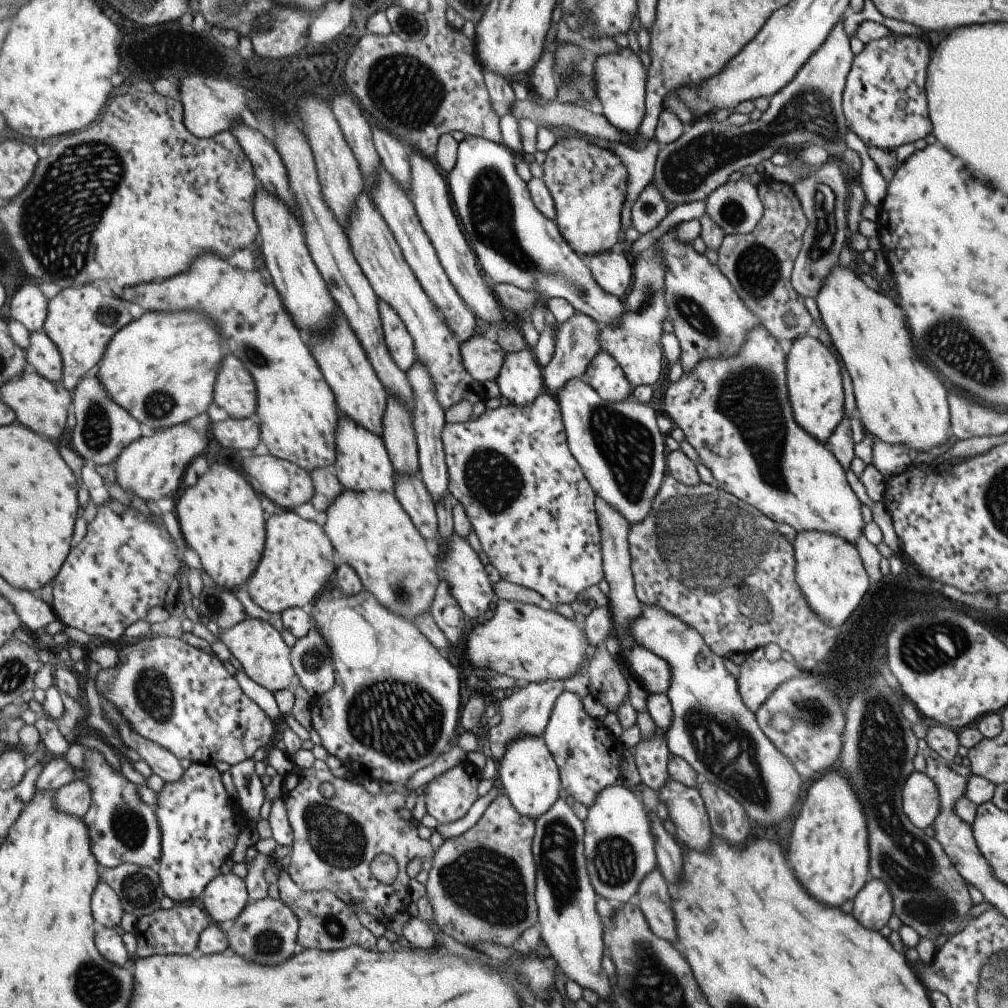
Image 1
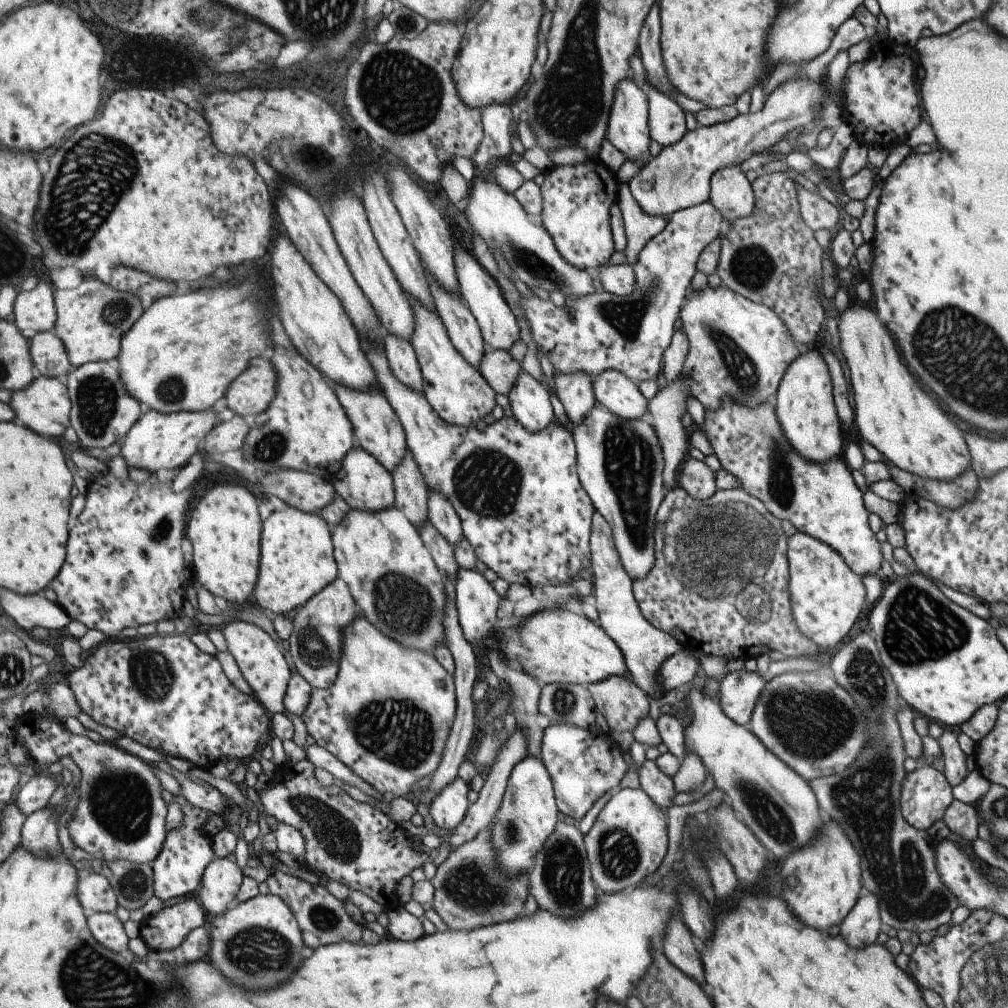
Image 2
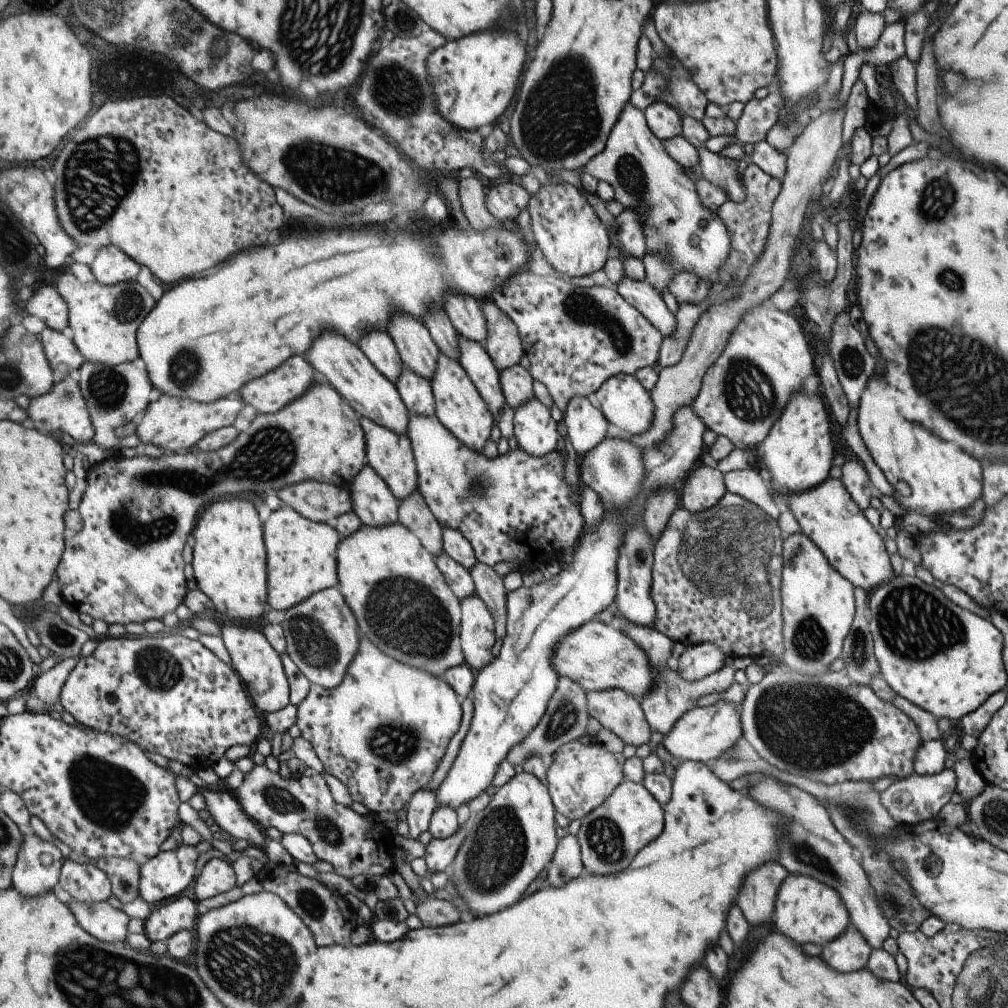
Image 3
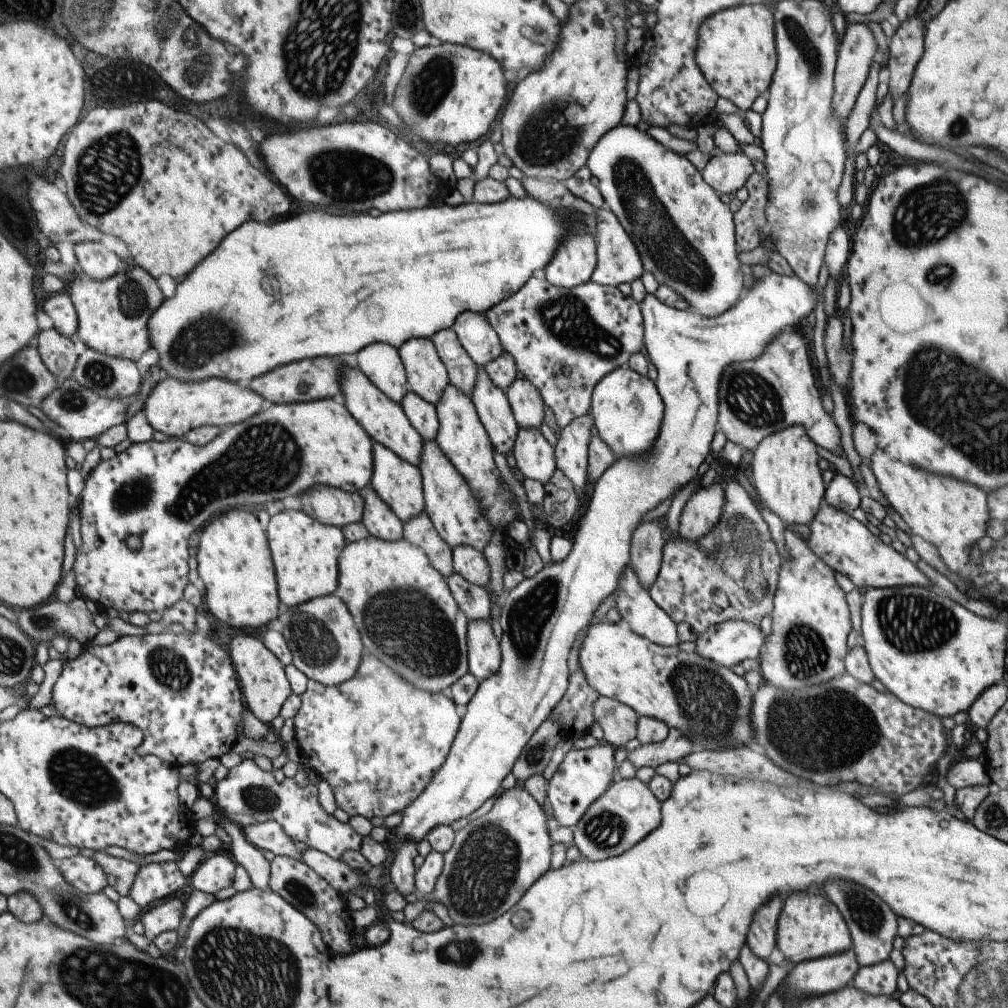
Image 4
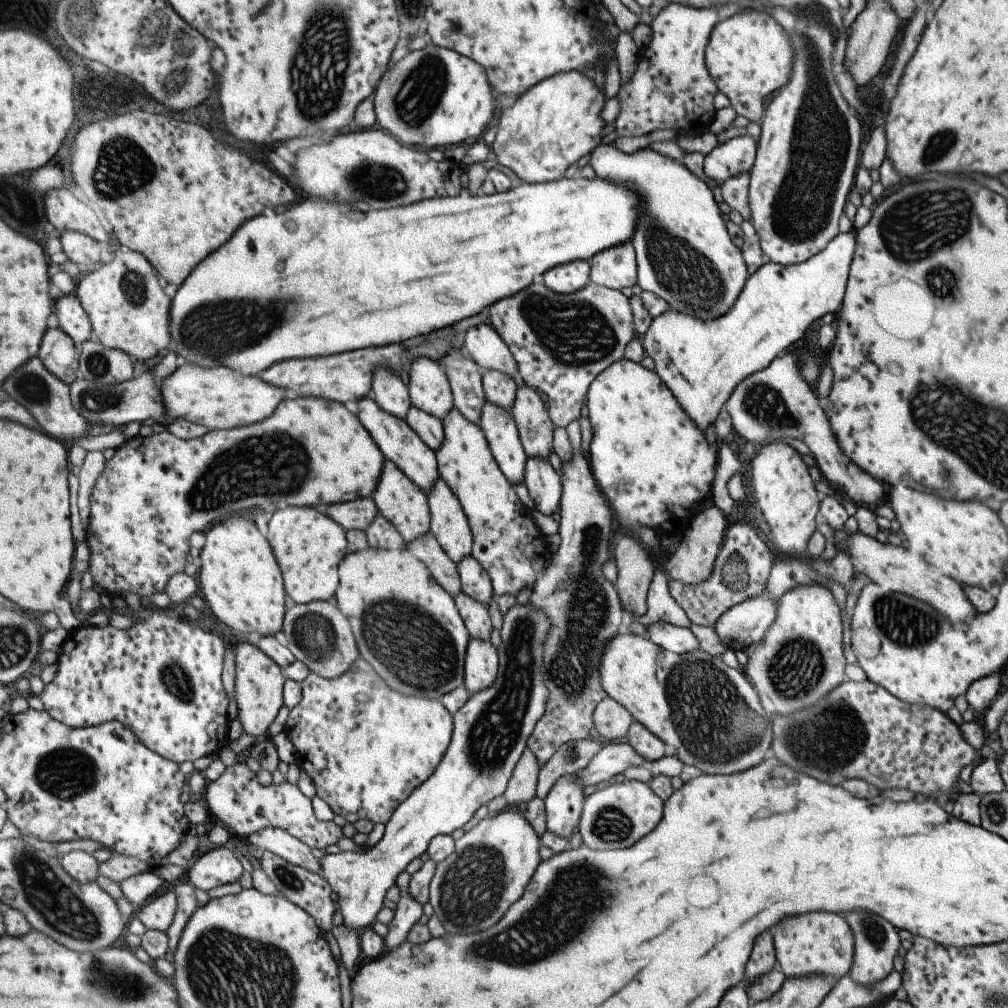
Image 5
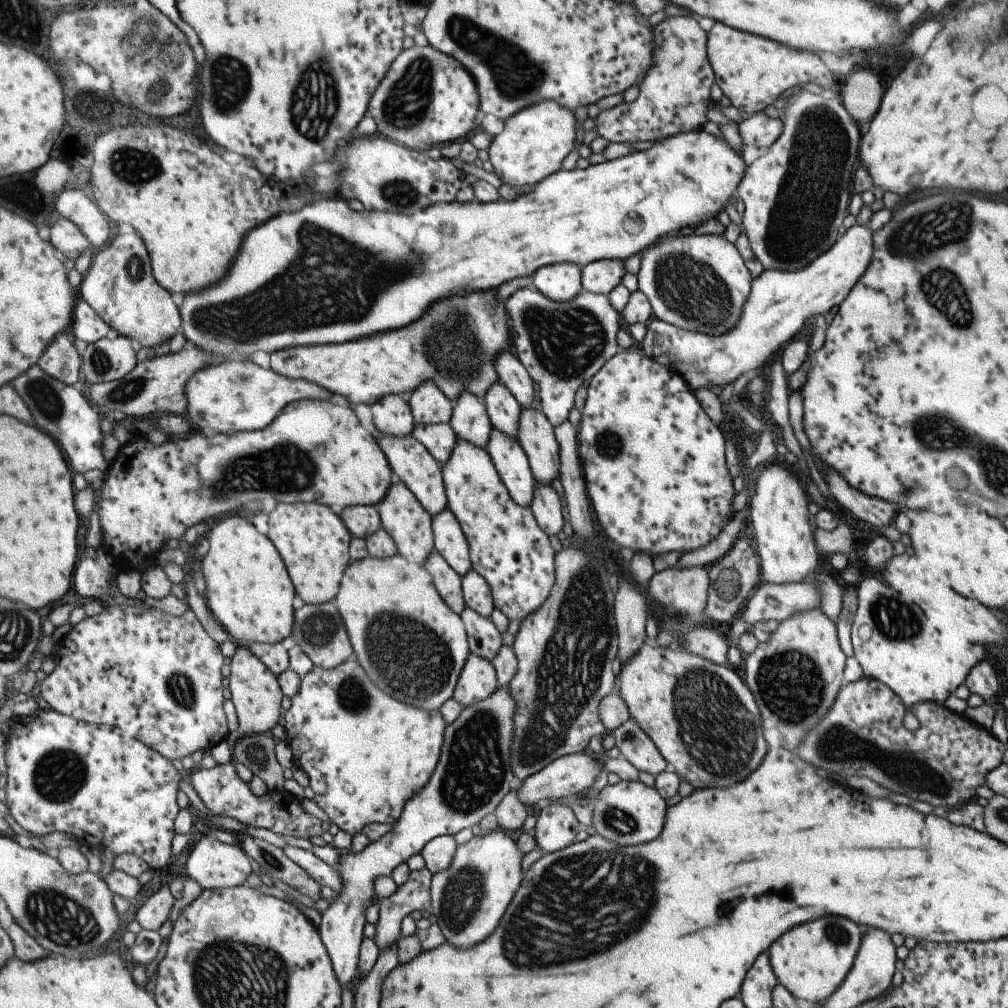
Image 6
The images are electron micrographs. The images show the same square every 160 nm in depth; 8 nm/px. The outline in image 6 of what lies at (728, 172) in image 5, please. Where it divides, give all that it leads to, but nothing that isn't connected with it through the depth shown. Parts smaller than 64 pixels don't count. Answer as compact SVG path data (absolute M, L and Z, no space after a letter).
M779 110L778 118L775 119L764 116L762 112L755 113L737 124L742 146L765 150L770 144L773 144L782 127L780 121L782 112L783 110Z

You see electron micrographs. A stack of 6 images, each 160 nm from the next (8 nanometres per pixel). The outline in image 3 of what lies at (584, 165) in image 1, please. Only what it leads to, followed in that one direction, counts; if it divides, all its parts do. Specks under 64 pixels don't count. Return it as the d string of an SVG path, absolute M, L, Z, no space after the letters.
M557 180L543 184L529 196L526 210L536 246L556 272L571 279L603 269L610 253L606 226L575 186Z

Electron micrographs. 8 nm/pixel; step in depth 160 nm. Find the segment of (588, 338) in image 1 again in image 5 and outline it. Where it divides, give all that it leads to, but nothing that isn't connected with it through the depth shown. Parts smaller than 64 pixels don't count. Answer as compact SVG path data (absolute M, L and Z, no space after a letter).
M572 420L564 427L571 445L569 460L561 462L560 481L562 484L561 498L557 512L559 513L558 534L560 545L557 552L551 555L551 566L544 570L543 578L537 578L532 584L532 591L528 600L534 607L543 609L546 617L550 618L550 629L542 646L543 664L545 671L543 680L549 689L546 712L537 721L530 734L526 747L533 751L541 766L547 762L552 754L565 743L584 739L593 727L592 714L595 705L606 697L598 679L598 662L600 661L602 646L615 633L621 622L620 600L616 588L605 579L601 572L602 563L609 560L610 553L610 522L613 518L610 506L605 504L602 492L596 485L586 454L580 447L580 426L578 420Z

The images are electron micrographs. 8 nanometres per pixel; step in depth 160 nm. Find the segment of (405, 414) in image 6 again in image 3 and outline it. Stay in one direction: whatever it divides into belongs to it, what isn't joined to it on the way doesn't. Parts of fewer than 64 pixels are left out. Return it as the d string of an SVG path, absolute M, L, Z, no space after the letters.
M375 330L369 332L369 336L363 336L361 348L365 350L367 358L375 364L377 370L387 376L393 384L397 384L402 363L393 338L385 330Z

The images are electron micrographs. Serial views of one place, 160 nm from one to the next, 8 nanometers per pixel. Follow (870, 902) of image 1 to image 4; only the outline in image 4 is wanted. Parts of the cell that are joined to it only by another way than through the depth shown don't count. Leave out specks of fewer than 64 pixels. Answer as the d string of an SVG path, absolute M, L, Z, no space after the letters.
M852 948L829 956L822 956L817 960L807 960L797 964L785 978L785 988L791 990L791 998L795 994L821 994L835 988L843 988L851 982L851 978L858 971L858 962Z

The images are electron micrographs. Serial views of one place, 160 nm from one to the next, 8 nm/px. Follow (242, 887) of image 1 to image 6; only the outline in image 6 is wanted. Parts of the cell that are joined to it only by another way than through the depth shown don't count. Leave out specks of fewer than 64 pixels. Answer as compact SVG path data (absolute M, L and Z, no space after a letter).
M213 835L203 836L191 851L186 862L187 876L195 880L203 890L226 889L245 885L251 874L251 860L238 843L227 845Z

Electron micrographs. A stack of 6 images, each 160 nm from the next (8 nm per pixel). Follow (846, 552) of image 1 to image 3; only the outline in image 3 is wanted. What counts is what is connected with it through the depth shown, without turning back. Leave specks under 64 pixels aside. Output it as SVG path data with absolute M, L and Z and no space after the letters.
M805 534L789 535L781 544L781 638L783 652L777 657L789 671L813 676L829 671L834 660L839 659L842 652L844 637L847 636L855 615L854 587L837 574L817 546Z

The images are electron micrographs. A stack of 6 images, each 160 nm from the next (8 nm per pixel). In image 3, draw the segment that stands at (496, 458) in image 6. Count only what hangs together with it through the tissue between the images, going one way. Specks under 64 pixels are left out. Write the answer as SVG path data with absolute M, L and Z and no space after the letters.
M457 334L457 344L459 344L460 366L465 370L471 384L479 392L485 406L489 408L491 420L494 422L499 411L505 406L503 394L499 387L498 371L481 344L465 340L461 334Z

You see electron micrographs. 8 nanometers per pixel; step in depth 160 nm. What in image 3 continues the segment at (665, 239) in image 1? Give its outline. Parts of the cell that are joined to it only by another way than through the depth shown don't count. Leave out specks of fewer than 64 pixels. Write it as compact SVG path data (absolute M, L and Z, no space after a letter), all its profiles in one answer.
M759 304L739 318L723 352L707 368L696 401L691 405L693 414L701 418L706 429L729 440L734 449L756 449L781 416L789 398L793 396L793 390L801 390L815 379L812 364L811 352L799 324L771 304Z

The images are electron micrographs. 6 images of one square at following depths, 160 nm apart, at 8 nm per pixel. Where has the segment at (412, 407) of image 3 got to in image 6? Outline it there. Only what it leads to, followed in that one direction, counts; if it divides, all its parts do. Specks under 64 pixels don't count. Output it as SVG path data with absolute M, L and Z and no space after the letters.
M448 423L414 424L410 435L422 444L439 464L449 458L456 436Z

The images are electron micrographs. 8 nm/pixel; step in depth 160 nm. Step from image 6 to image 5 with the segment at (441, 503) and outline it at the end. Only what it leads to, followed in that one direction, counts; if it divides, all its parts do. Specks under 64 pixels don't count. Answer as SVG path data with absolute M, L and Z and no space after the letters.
M373 395L365 397L363 400L357 402L359 412L357 416L361 422L368 427L372 437L376 439L376 443L380 449L384 451L387 459L395 461L398 469L405 474L409 479L423 491L430 491L435 485L437 478L437 469L439 464L435 464L436 454L431 450L418 436L413 432L412 428L397 415L386 411L373 397Z

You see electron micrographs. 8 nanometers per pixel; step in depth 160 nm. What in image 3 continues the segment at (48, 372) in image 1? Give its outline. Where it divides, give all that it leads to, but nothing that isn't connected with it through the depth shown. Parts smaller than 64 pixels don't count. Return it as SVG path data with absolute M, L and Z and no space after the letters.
M45 328L39 338L44 344L52 370L59 374L61 379L69 377L71 370L79 371L87 362L81 352L76 348L76 343L67 338L60 331Z

